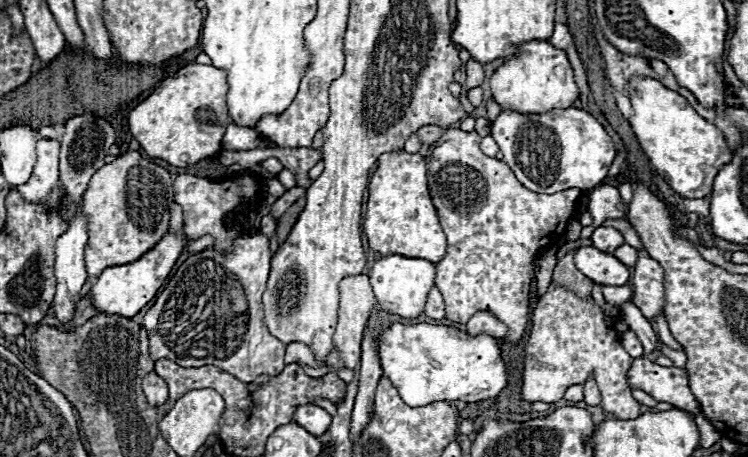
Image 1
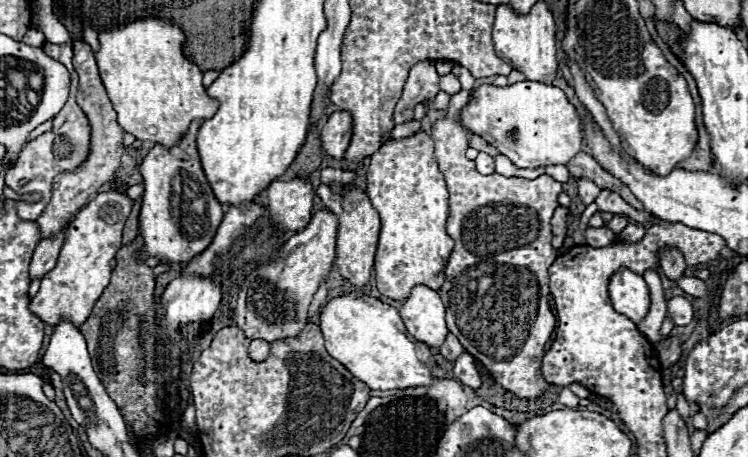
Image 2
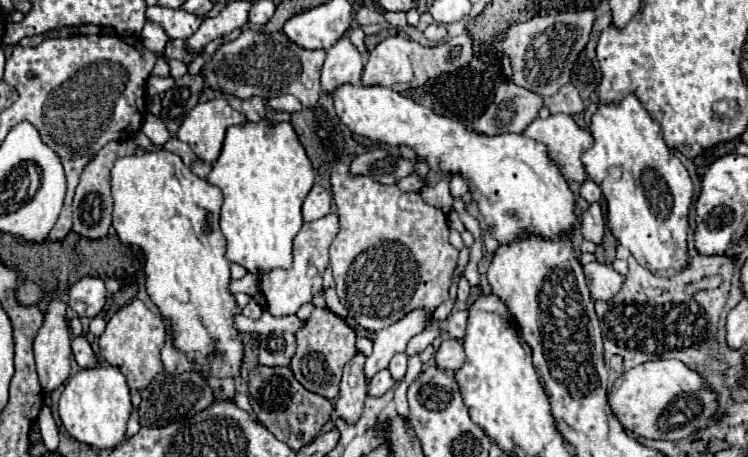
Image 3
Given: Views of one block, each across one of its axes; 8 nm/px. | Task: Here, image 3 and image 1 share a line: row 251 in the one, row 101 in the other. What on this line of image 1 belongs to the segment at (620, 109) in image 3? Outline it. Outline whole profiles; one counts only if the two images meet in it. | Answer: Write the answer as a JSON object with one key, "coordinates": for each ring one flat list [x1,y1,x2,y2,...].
{"coordinates":[[634,76,630,78,626,92,634,110,628,122,658,176,662,176,682,198,703,198,710,195,714,177,706,174,732,160,732,148,726,144,722,132,698,116,686,98,654,78]]}

